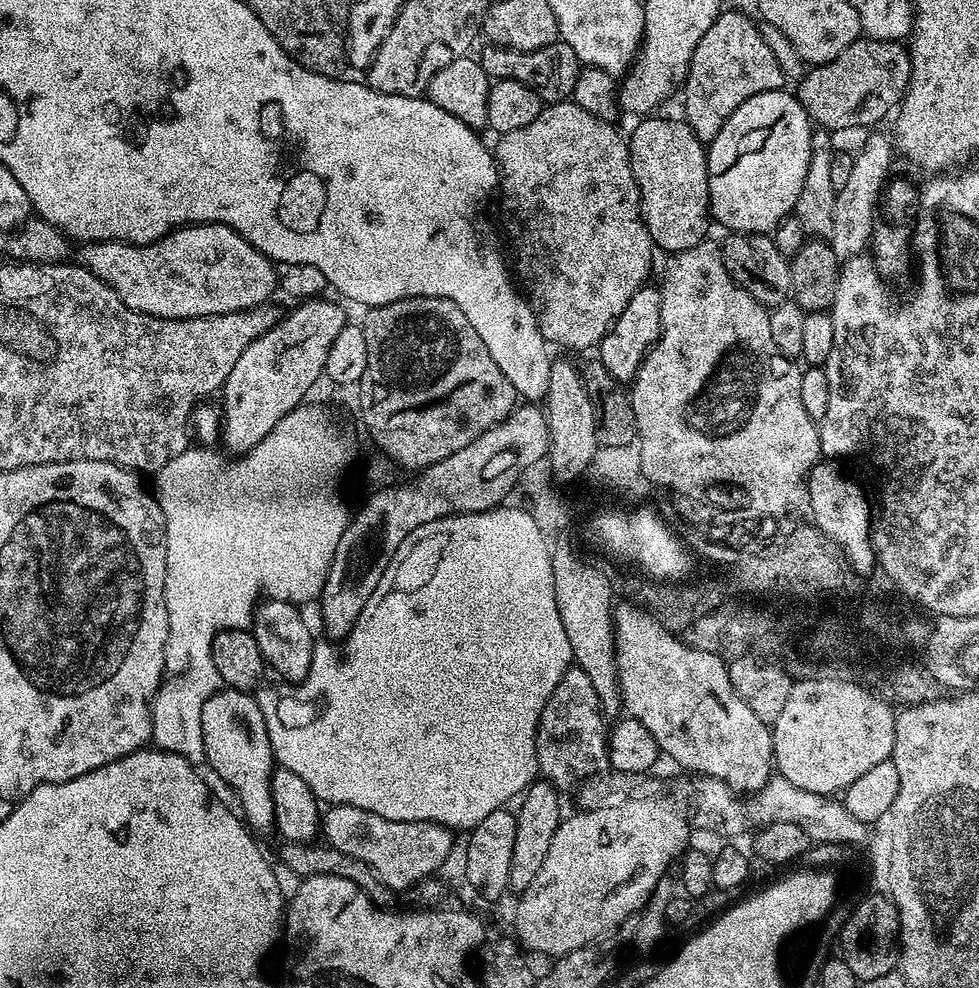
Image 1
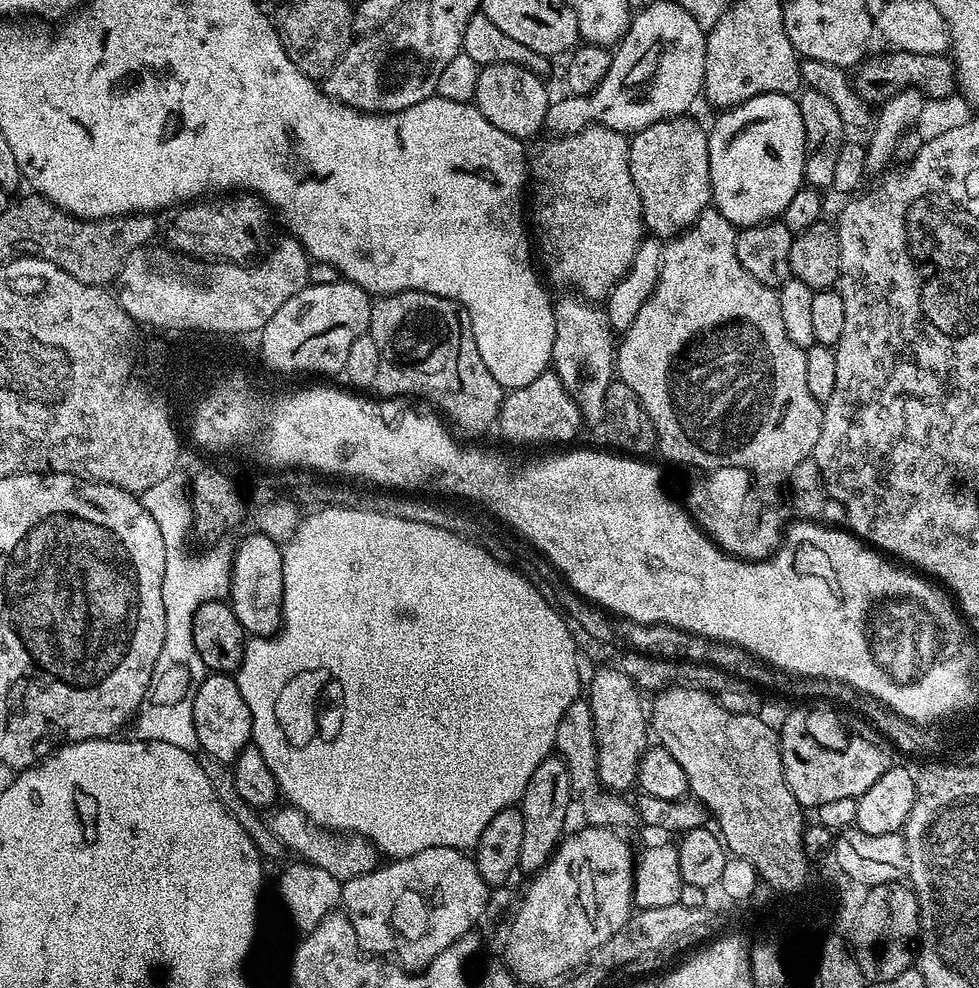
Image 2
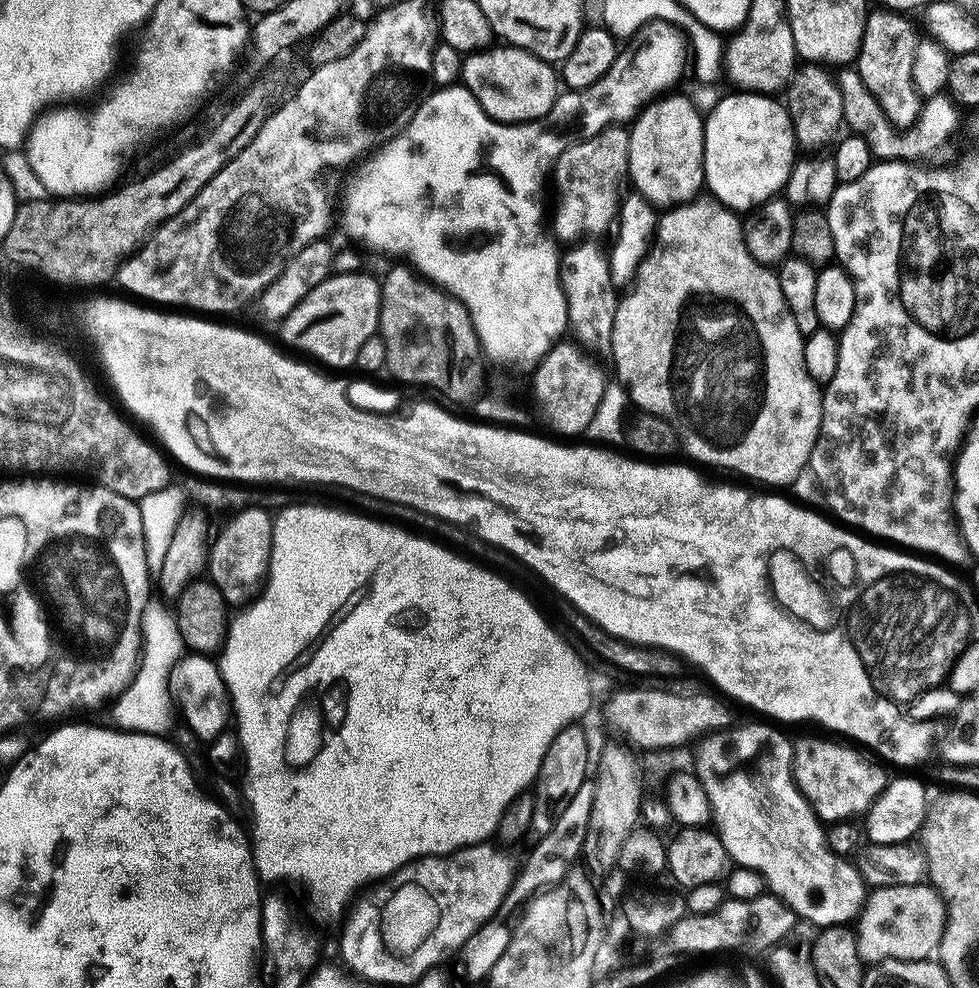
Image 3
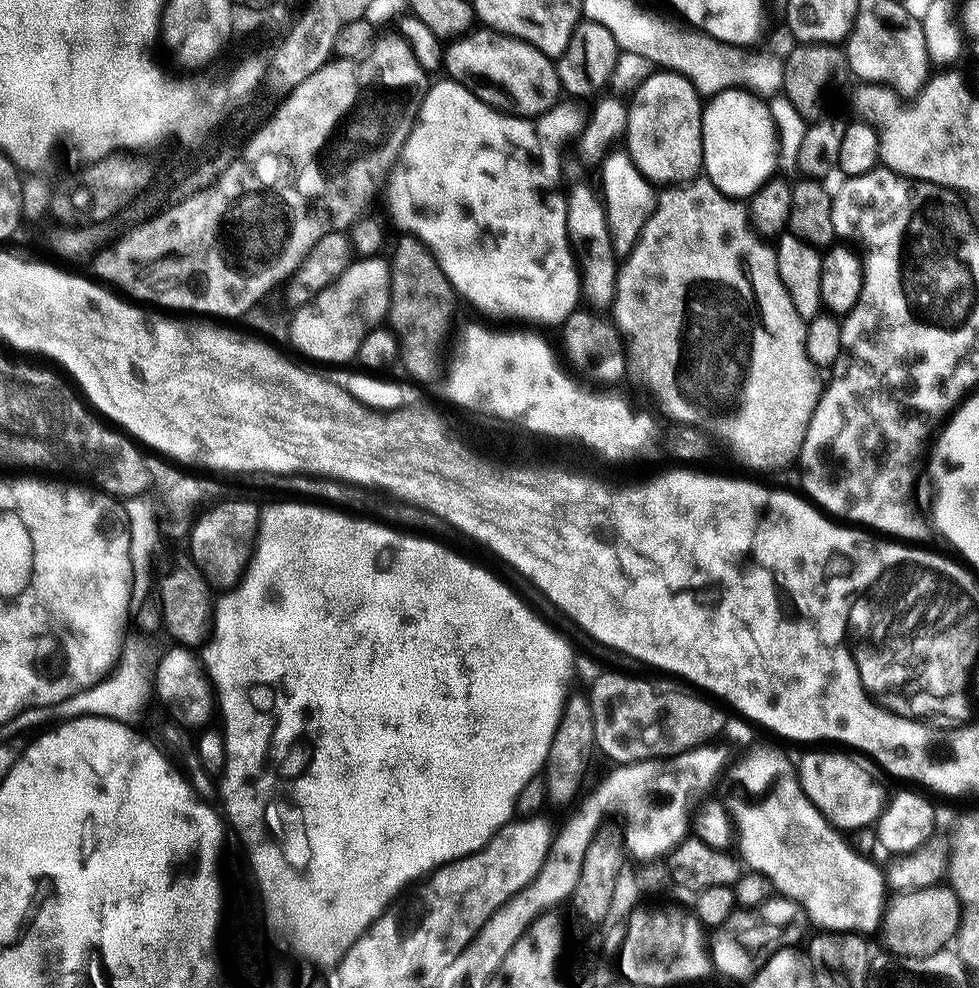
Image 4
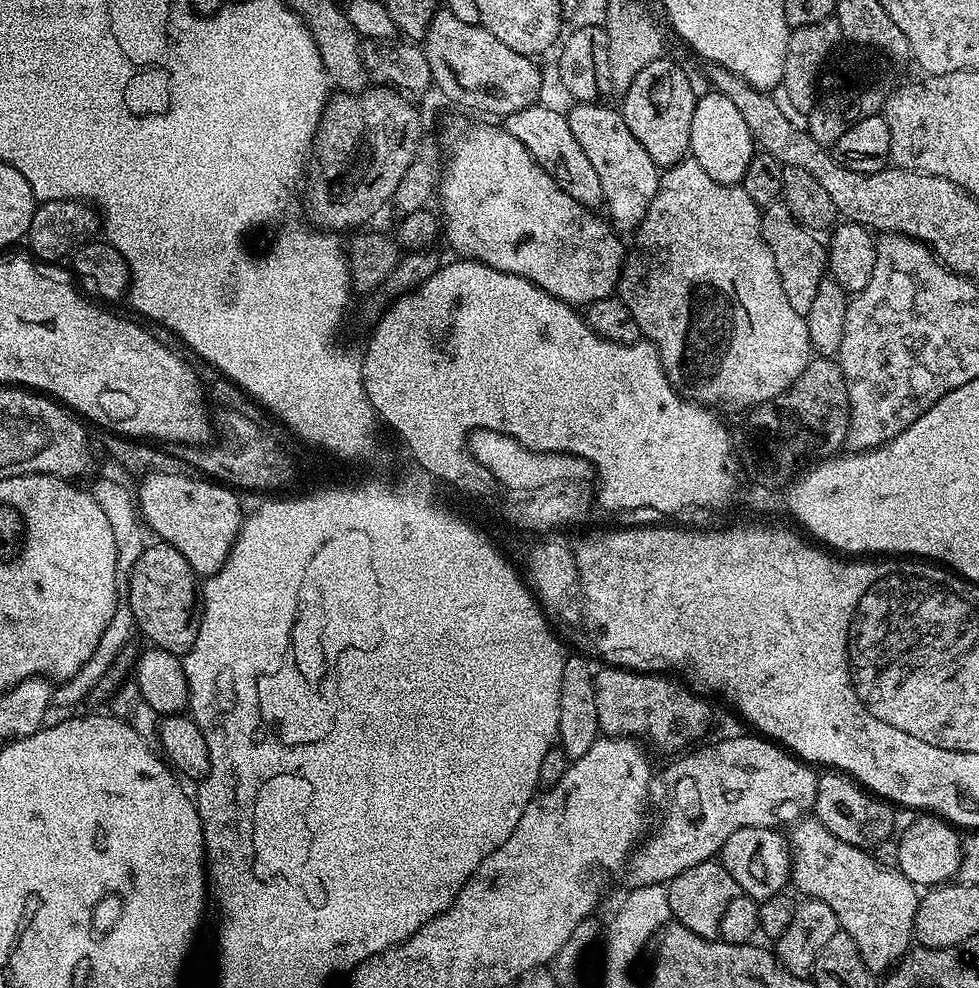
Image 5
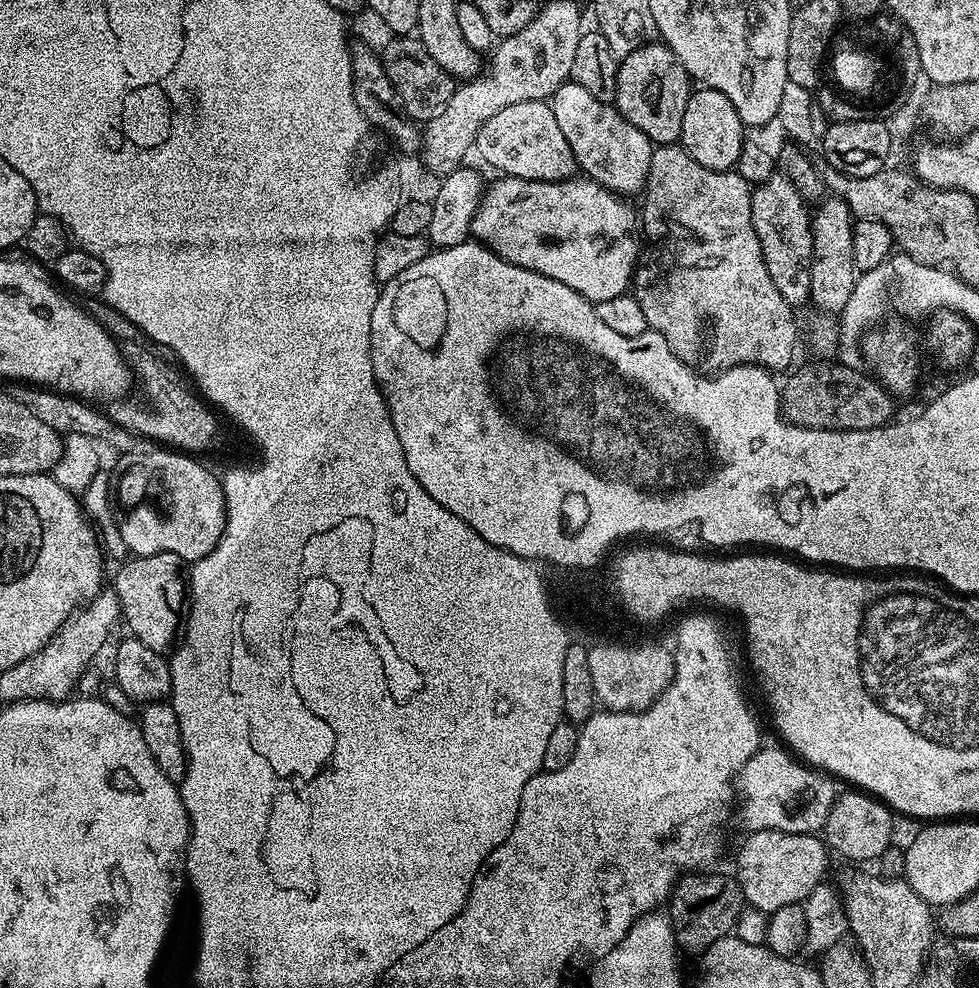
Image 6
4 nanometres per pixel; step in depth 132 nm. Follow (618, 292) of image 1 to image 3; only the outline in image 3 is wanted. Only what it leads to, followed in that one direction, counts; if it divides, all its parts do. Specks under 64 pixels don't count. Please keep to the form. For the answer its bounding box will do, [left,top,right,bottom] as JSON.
[550,126,630,242]

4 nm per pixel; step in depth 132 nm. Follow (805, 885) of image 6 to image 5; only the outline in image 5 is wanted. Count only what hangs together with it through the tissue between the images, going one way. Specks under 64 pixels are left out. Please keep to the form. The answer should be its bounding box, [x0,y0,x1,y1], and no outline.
[719,828,792,902]

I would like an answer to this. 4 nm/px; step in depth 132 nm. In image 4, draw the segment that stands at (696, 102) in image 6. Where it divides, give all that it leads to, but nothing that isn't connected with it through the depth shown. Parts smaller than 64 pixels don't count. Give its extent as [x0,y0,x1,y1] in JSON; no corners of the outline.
[702,87,777,196]

